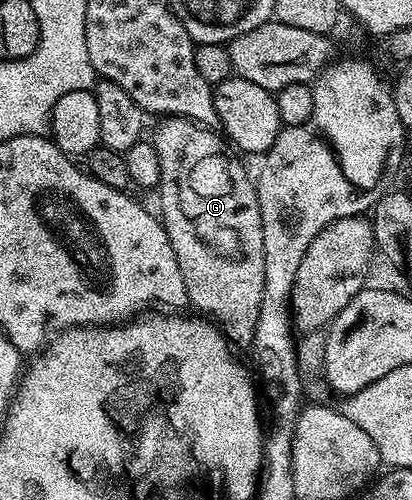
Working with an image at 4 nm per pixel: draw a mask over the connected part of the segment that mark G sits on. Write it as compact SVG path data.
M166 116L159 122L162 123L152 135L154 147L160 156L160 180L156 195L162 201L160 217L168 232L172 252L176 252L180 276L184 276L189 305L194 305L202 313L199 315L217 323L235 347L249 347L254 341L256 322L264 300L264 228L260 220L255 179L251 171L249 174L242 167L243 159L231 149L227 139L217 129L201 126L190 118Z

